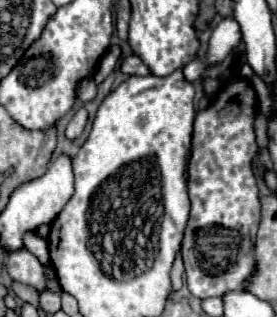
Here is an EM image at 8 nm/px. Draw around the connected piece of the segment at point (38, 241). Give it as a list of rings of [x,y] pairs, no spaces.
[[[27,232],[25,238],[23,238],[23,246],[37,256],[37,260],[45,266],[51,266],[51,258],[49,258],[49,248],[47,248],[47,240],[39,238],[37,234],[33,232]]]

